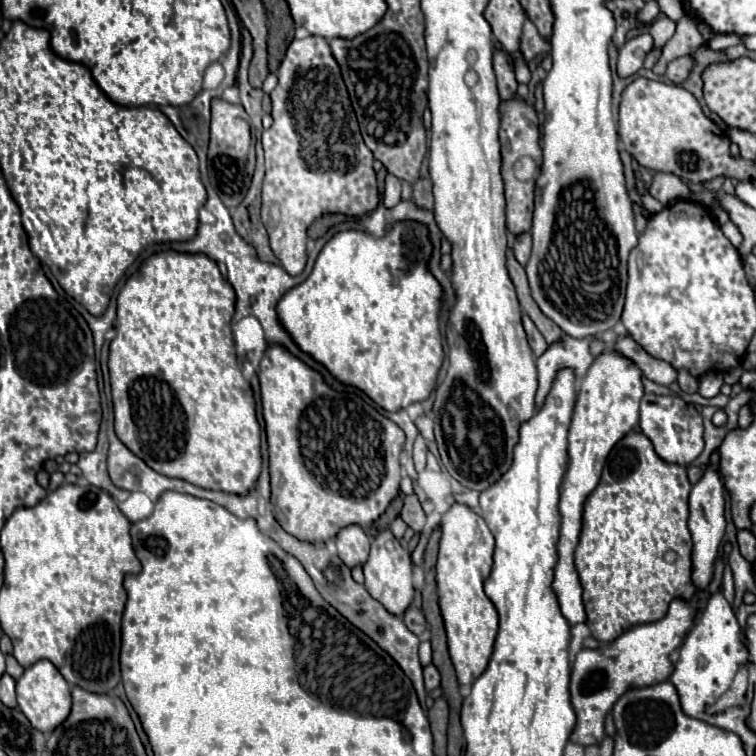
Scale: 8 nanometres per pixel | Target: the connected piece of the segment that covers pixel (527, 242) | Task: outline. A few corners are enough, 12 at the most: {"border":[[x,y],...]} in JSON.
{"border":[[531,234],[517,236],[513,254],[521,266],[529,262]]}

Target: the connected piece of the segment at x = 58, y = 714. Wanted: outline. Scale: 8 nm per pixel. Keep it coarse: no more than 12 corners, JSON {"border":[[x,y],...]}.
{"border":[[49,660],[17,680],[17,704],[49,734],[69,716],[71,690]]}

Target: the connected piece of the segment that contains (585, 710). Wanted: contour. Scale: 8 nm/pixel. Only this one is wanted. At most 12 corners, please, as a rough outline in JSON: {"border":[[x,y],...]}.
{"border":[[691,602],[613,644],[583,648],[571,672],[571,742],[593,746],[631,686],[669,678],[667,654],[693,626]]}

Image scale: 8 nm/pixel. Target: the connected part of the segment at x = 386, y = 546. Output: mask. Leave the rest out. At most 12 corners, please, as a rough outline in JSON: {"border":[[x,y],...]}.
{"border":[[391,530],[373,538],[365,588],[389,614],[415,596],[411,558]]}

